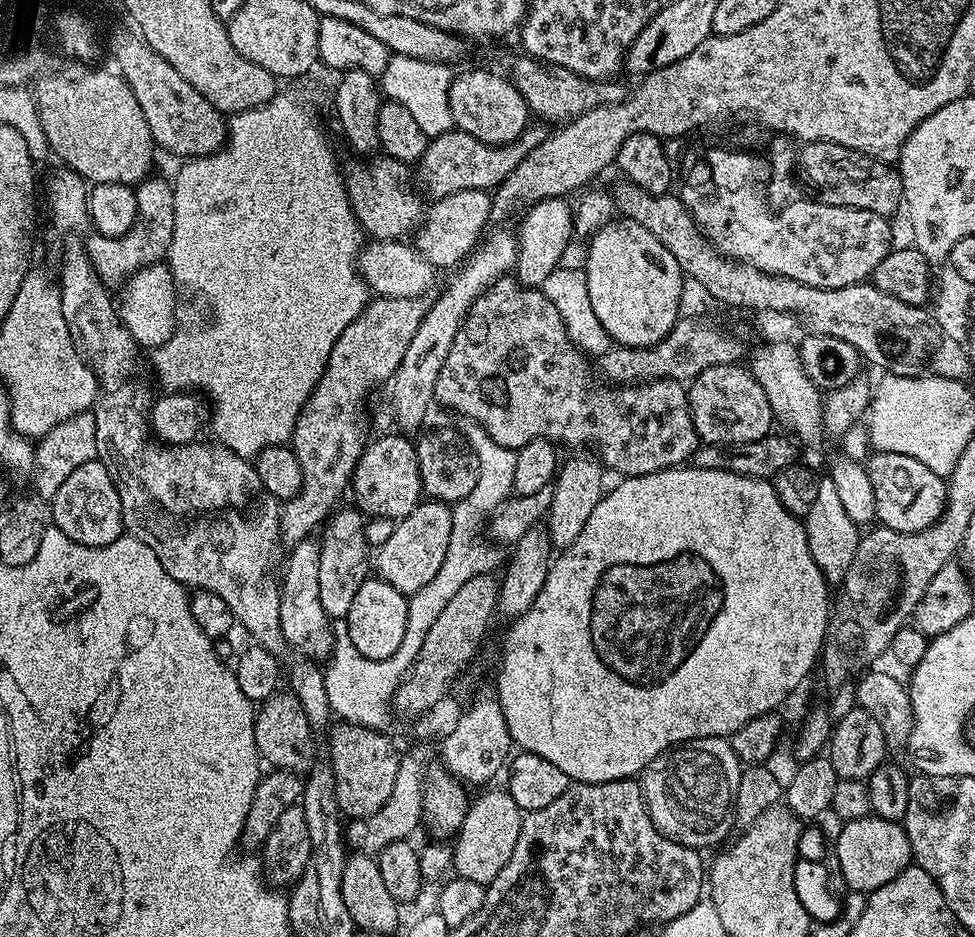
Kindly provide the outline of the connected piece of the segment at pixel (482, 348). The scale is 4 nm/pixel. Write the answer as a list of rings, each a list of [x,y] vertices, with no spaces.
[[[505,274],[499,280],[494,281],[473,302],[466,314],[466,318],[462,322],[462,326],[458,326],[458,334],[454,334],[454,346],[450,346],[450,355],[447,356],[446,363],[442,365],[442,374],[438,374],[435,403],[437,405],[441,404],[444,408],[449,408],[452,412],[457,412],[457,417],[478,422],[478,426],[482,426],[482,430],[486,430],[486,434],[490,434],[490,438],[494,442],[498,442],[500,446],[506,446],[507,448],[519,450],[519,448],[526,446],[532,440],[546,439],[556,442],[559,441],[559,436],[568,444],[593,444],[597,448],[595,451],[598,453],[598,459],[605,469],[612,470],[612,468],[617,468],[621,472],[619,475],[624,478],[654,474],[655,472],[661,472],[667,468],[675,468],[691,461],[698,445],[701,443],[701,438],[694,430],[694,418],[690,414],[688,390],[681,381],[649,380],[621,388],[612,386],[609,387],[609,392],[600,392],[592,401],[588,401],[588,360],[589,357],[581,352],[576,347],[575,342],[568,337],[562,314],[558,314],[554,302],[550,302],[550,298],[546,298],[543,290],[523,287],[519,280]]]

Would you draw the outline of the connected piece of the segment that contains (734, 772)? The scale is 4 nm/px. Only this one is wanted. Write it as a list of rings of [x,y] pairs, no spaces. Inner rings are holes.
[[[707,736],[684,740],[659,752],[645,766],[638,783],[650,818],[663,836],[688,848],[715,849],[733,835],[741,771],[742,761],[734,754],[731,739]]]

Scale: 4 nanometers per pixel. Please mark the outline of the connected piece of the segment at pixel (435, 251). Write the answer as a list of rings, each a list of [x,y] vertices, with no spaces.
[[[458,190],[458,194],[437,200],[427,209],[420,227],[414,233],[414,247],[429,260],[433,268],[455,269],[475,252],[491,220],[492,198],[487,191]]]

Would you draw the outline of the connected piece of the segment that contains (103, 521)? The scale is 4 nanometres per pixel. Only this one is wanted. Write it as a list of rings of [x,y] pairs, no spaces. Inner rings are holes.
[[[100,459],[83,463],[62,483],[51,500],[50,520],[55,528],[66,534],[66,538],[82,546],[101,548],[125,535],[122,502],[118,502],[116,484]]]

